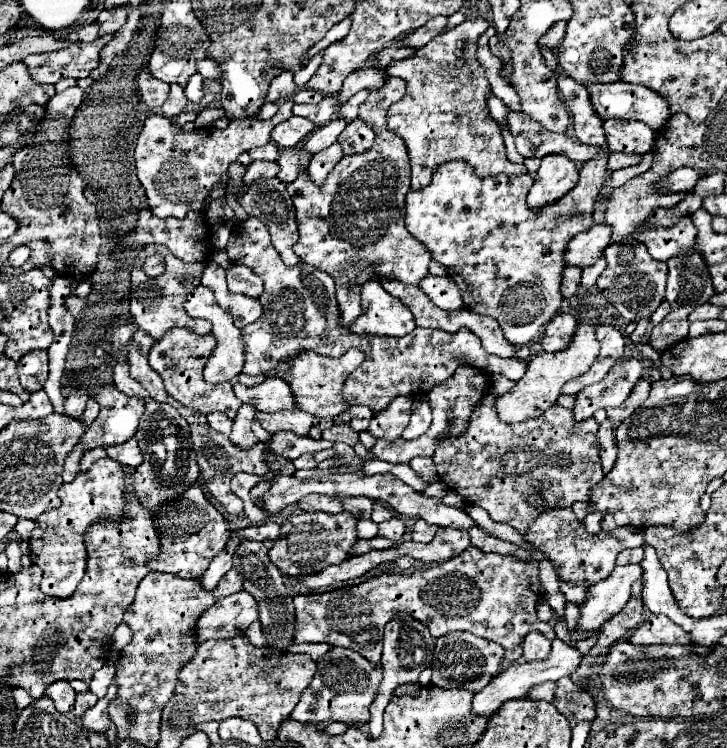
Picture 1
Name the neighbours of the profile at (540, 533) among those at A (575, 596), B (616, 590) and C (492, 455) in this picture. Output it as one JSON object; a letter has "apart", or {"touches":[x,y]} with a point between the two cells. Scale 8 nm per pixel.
{"A":{"touches":[570,581]},"B":{"touches":[604,577]},"C":{"touches":[544,511]}}

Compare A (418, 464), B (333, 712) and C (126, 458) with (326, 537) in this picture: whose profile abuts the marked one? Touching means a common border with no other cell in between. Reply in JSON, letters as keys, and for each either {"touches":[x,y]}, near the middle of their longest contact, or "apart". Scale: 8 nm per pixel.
{"A":"apart","B":"apart","C":"apart"}

